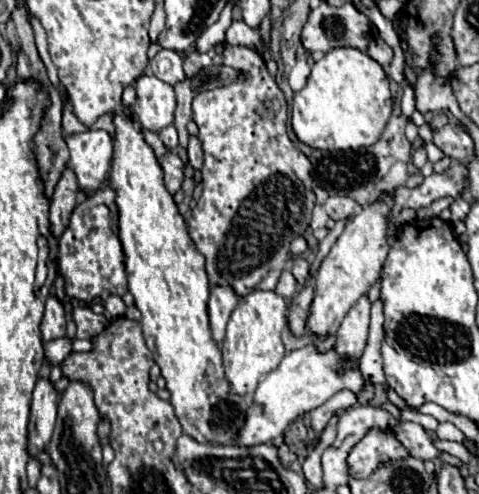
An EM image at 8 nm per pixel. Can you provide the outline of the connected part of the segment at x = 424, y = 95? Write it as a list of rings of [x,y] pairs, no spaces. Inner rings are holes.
[[[427,68],[419,74],[413,90],[415,90],[415,108],[421,114],[427,114],[427,112],[435,114],[435,112],[449,110],[453,116],[457,116],[461,112],[453,92],[451,92],[449,80],[437,78],[431,68]]]

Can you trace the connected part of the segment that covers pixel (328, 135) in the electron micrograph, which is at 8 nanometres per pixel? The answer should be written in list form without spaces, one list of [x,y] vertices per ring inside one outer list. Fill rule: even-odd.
[[[333,48],[311,68],[303,90],[295,92],[291,126],[295,136],[317,150],[357,150],[379,140],[391,116],[389,80],[367,52],[357,48]]]

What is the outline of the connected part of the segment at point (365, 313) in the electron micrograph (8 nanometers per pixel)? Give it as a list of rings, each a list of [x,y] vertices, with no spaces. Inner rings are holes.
[[[361,296],[361,300],[349,310],[345,320],[339,326],[339,332],[335,336],[335,352],[339,356],[345,356],[353,362],[359,362],[365,344],[367,344],[367,332],[369,332],[369,300],[367,296]]]

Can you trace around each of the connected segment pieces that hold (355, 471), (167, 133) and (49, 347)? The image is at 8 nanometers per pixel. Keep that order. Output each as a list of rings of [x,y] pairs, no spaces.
[[[371,428],[351,448],[347,456],[347,466],[353,478],[369,478],[379,464],[399,462],[399,460],[405,460],[407,456],[409,456],[409,450],[395,438],[393,430]]]
[[[167,126],[167,128],[163,128],[161,132],[159,132],[159,138],[161,138],[161,142],[169,148],[169,150],[173,150],[173,148],[177,148],[177,130],[175,130],[175,126]]]
[[[61,338],[61,340],[51,340],[45,344],[45,360],[49,362],[49,366],[57,366],[61,364],[61,360],[71,352],[71,340],[69,338]]]

